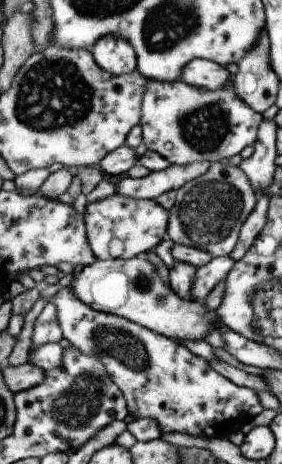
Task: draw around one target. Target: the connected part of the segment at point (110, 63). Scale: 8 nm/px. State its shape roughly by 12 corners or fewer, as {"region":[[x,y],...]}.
{"region":[[118,36],[90,48],[98,66],[114,76],[137,68],[136,52]]}

